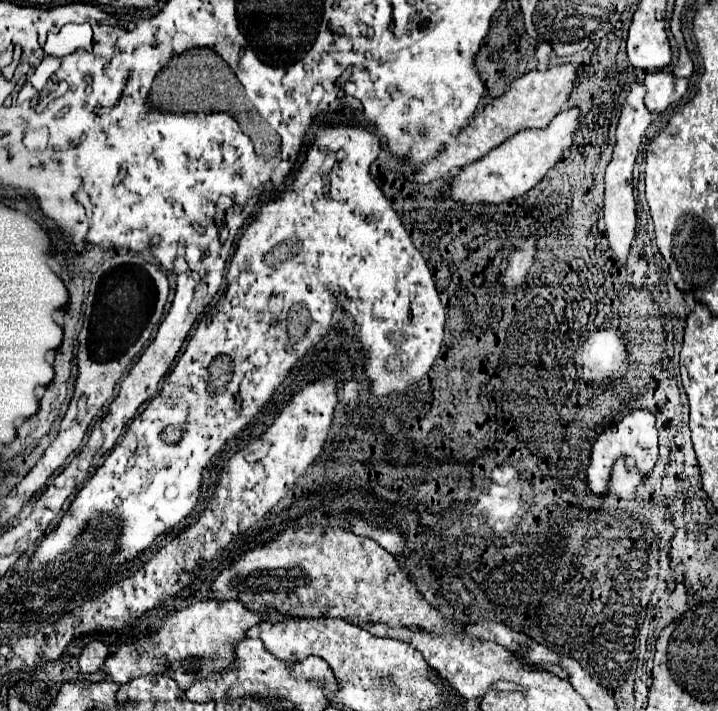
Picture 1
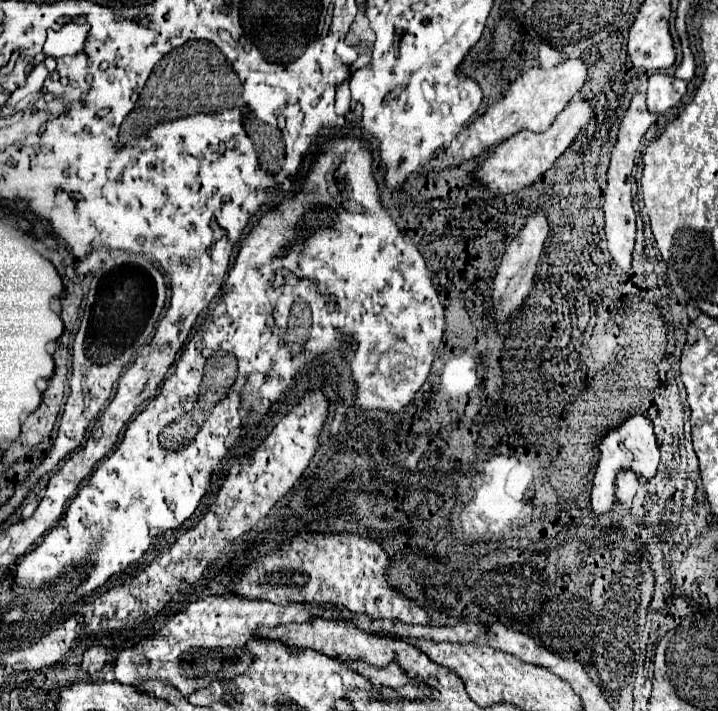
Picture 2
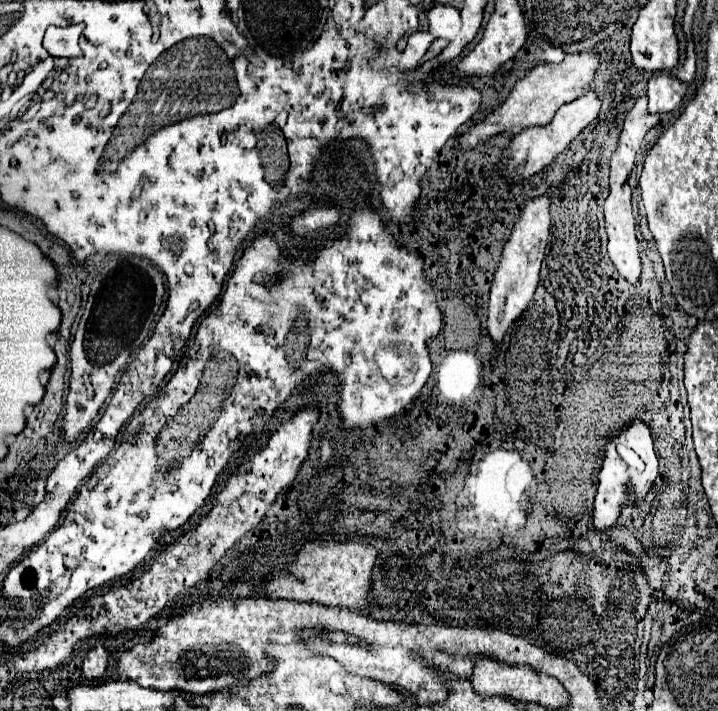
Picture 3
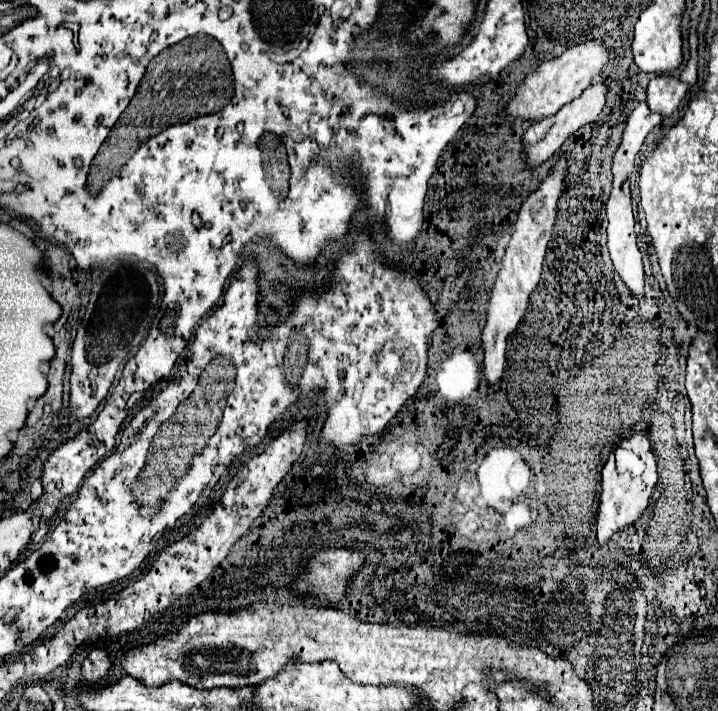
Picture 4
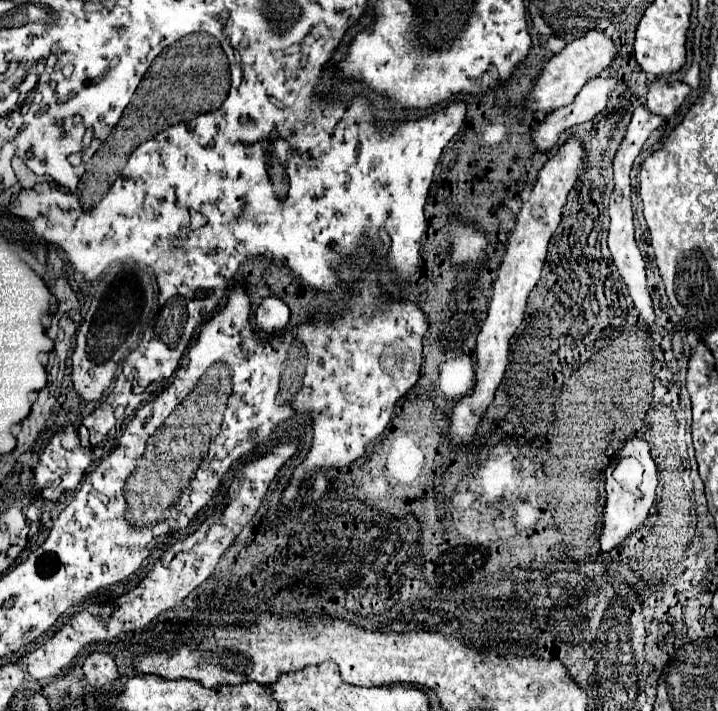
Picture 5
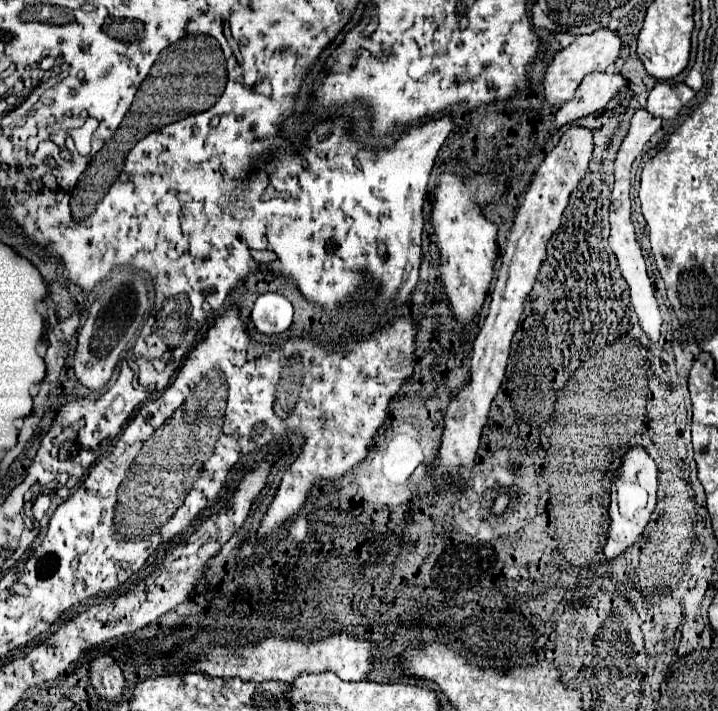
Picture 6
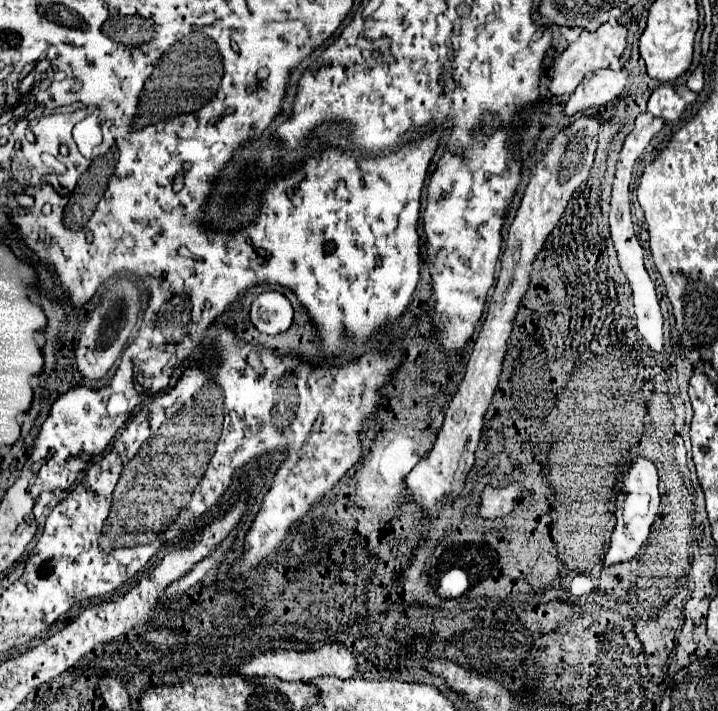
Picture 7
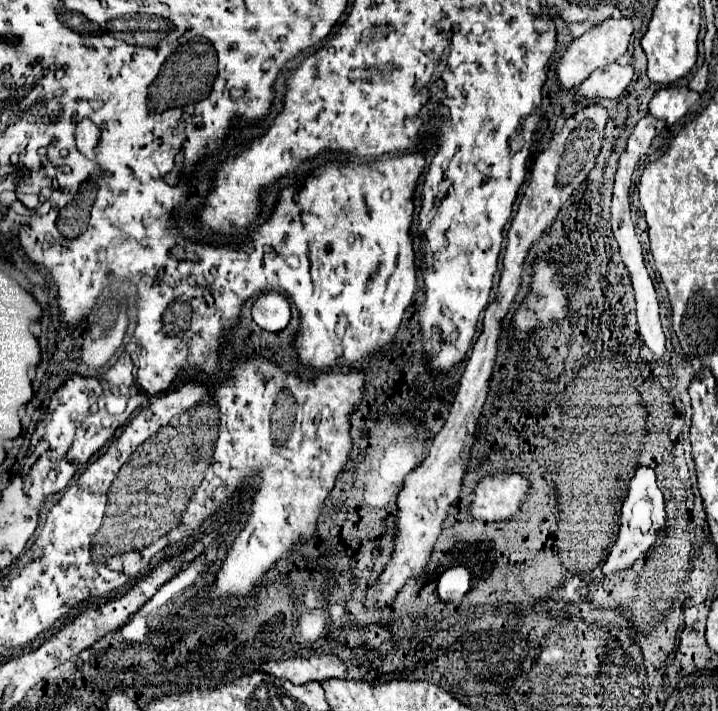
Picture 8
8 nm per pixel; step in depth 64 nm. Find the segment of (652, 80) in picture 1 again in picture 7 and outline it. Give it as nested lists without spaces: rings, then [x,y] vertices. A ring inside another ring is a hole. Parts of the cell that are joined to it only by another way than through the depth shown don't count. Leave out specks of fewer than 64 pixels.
[[[662,84],[658,86],[650,100],[648,100],[648,112],[666,120],[668,124],[678,120],[686,106],[696,100],[696,92],[692,92],[688,86],[674,86],[674,84]]]

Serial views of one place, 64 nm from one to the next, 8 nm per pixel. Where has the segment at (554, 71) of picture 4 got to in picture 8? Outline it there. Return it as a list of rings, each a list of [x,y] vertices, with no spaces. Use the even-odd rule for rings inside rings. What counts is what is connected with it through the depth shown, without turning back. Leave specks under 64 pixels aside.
[[[608,18],[604,20],[602,24],[598,26],[592,26],[590,30],[586,30],[580,38],[576,38],[570,48],[564,52],[558,68],[556,68],[556,74],[558,74],[558,80],[560,80],[560,86],[562,88],[574,88],[576,84],[580,84],[588,74],[592,74],[596,68],[604,68],[606,64],[612,64],[616,62],[628,48],[630,44],[630,38],[632,38],[632,32],[634,32],[634,26],[632,26],[632,20],[630,18]]]

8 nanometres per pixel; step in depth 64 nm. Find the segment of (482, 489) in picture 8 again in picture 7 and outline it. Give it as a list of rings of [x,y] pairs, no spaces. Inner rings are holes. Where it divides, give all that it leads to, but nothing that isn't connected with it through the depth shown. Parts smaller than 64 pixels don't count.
[[[512,482],[508,486],[500,486],[500,488],[494,488],[488,484],[480,496],[478,514],[488,520],[508,516],[514,510],[514,504],[516,504],[516,498],[520,496],[520,492],[522,492],[520,482]]]

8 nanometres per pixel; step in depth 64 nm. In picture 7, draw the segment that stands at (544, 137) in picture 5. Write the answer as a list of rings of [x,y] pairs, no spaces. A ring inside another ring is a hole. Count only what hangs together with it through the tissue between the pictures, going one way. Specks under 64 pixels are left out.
[[[606,68],[584,76],[584,80],[574,90],[574,94],[568,98],[564,112],[572,116],[580,110],[588,110],[590,106],[602,106],[606,102],[616,100],[624,90],[626,80],[628,80],[628,72],[624,68],[620,70]]]

